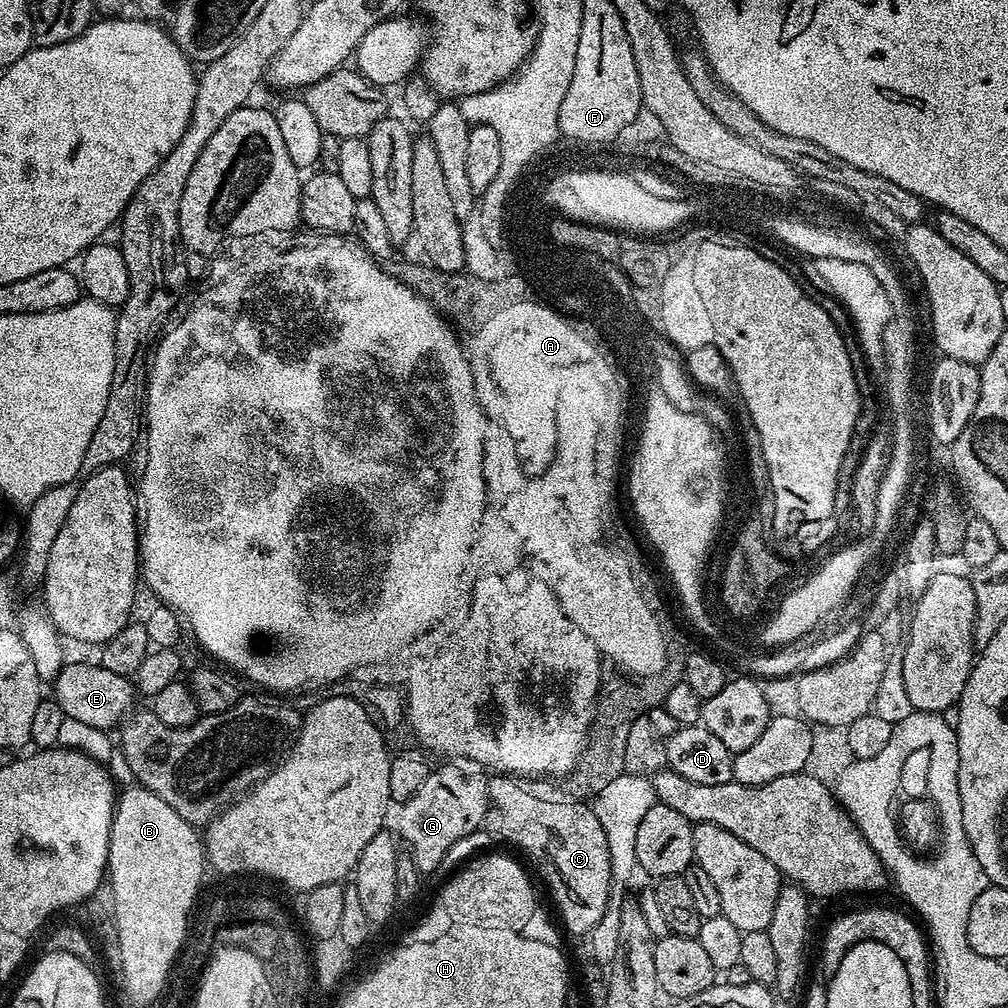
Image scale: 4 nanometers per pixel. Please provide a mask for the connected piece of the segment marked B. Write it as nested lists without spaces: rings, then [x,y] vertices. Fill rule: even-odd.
[[[131,787],[119,793],[116,813],[112,816],[106,876],[113,886],[124,988],[134,1003],[152,1004],[160,995],[165,995],[164,987],[170,981],[170,973],[190,932],[190,917],[202,892],[200,883],[206,880],[206,857],[201,833],[193,825],[187,824],[174,806],[162,802],[162,798],[158,798],[158,794],[149,788]]]

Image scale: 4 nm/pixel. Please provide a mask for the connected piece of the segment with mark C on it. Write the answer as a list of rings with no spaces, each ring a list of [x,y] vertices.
[[[496,774],[489,779],[486,828],[540,864],[561,922],[574,935],[583,937],[602,918],[611,894],[610,851],[605,831],[587,803],[543,800],[531,796],[520,784],[523,783],[507,774]]]

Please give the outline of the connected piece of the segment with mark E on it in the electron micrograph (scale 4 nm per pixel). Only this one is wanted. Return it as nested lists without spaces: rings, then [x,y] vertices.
[[[65,663],[54,681],[56,694],[54,701],[67,719],[82,722],[86,726],[112,730],[133,711],[132,696],[134,684],[122,674],[110,674],[110,670],[101,668],[99,663],[72,664]]]

